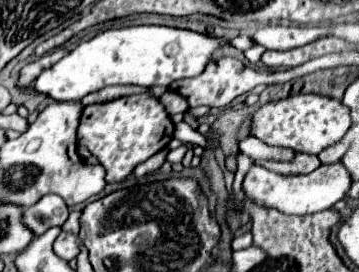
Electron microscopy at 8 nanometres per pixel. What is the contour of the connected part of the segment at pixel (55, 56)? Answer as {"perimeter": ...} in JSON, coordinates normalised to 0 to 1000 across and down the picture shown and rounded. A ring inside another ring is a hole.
{"perimeter":[[[164,180],[164,188],[148,188],[148,195],[131,195],[97,224],[86,224],[81,239],[70,239],[53,268],[53,290],[47,290],[47,327],[53,335],[75,335],[86,327],[86,313],[97,305],[97,290],[109,283],[109,268],[120,268],[125,254],[136,254],[142,239],[153,239],[153,224],[164,224],[175,202],[187,202],[192,180]]]}

